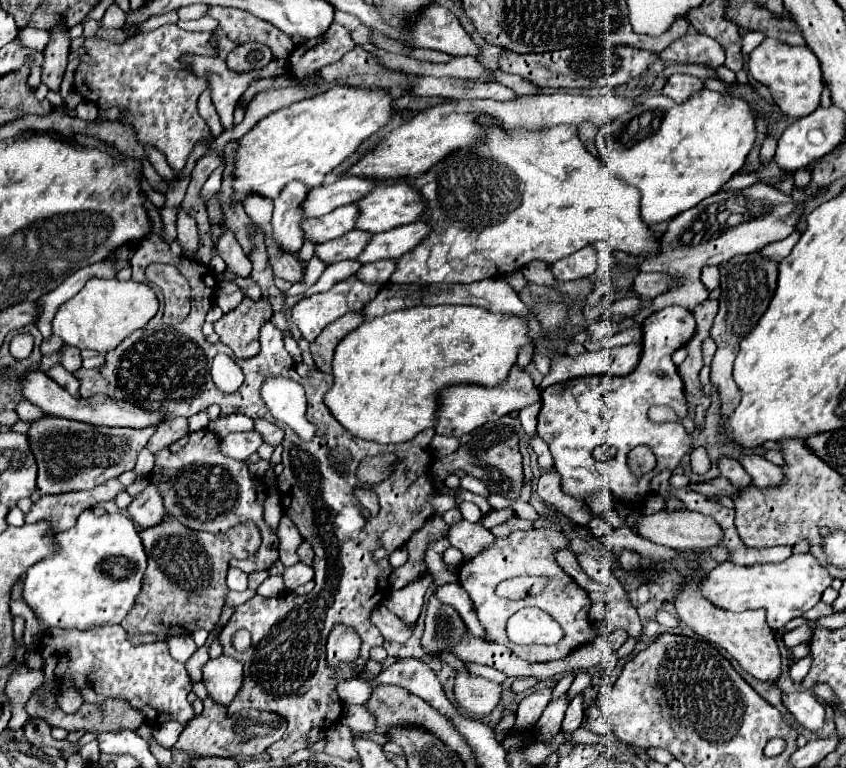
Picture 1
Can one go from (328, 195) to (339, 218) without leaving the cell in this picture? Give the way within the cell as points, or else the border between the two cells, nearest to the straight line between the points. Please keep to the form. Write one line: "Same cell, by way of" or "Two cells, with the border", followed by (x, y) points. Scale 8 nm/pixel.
Two cells, with the border (305, 218), (323, 217), (338, 207), (355, 203)

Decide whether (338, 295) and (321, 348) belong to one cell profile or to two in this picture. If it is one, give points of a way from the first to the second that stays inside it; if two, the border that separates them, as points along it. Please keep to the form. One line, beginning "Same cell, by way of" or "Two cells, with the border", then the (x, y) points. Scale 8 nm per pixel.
Two cells, with the border (311, 344), (336, 319), (343, 317), (346, 313), (362, 312)

